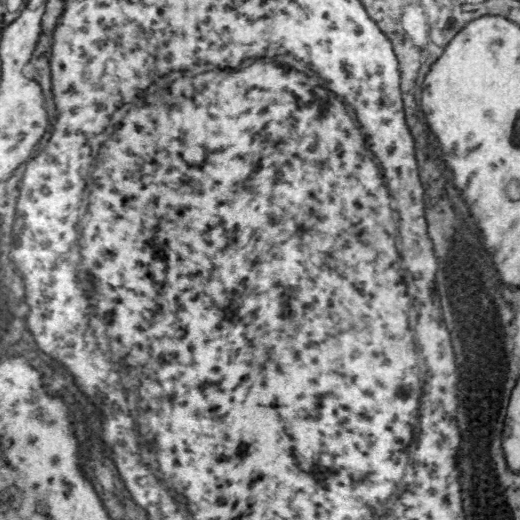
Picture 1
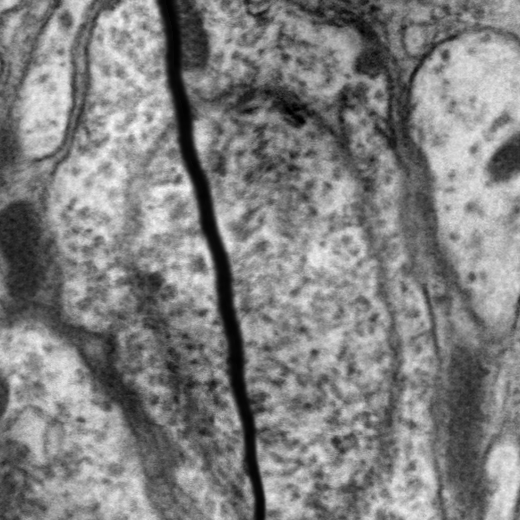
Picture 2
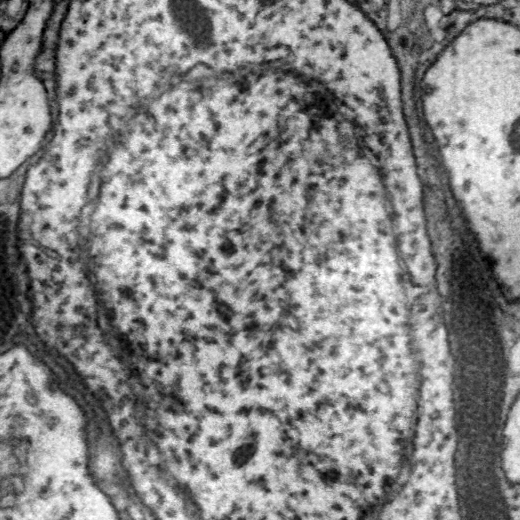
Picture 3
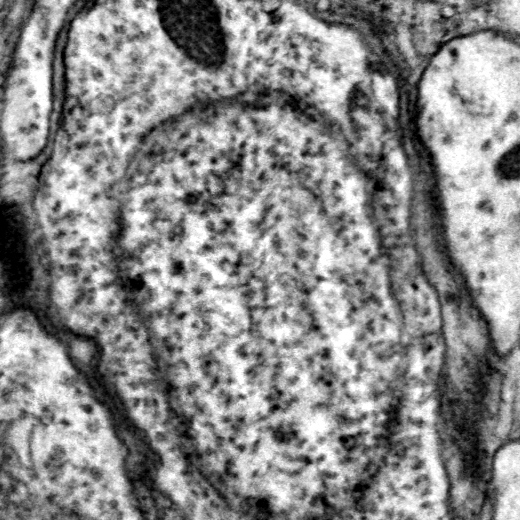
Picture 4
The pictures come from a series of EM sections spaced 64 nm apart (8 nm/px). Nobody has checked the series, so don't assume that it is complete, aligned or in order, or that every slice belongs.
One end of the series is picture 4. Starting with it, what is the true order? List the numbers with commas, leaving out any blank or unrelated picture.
4, 2, 3, 1

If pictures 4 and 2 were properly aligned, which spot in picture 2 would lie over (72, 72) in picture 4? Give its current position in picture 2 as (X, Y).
(95, 69)

